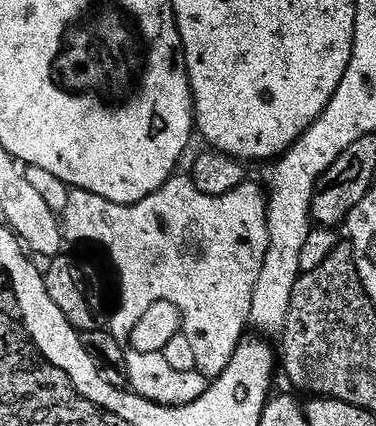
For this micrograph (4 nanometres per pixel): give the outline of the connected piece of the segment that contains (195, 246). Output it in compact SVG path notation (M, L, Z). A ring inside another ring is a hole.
M28 166L26 167L25 173L30 186L45 199L45 204L49 204L49 208L61 212L63 236L68 243L96 242L97 245L104 246L107 249L107 254L111 257L111 262L115 265L116 272L119 273L119 311L116 312L115 319L109 323L109 329L114 338L119 342L126 343L130 339L131 330L137 324L137 320L141 320L141 316L145 316L145 312L149 312L149 308L153 308L153 304L172 301L179 310L179 315L183 321L181 332L185 336L185 340L189 340L189 345L193 348L195 359L197 359L197 364L195 365L197 372L173 372L173 368L169 368L169 363L163 359L162 354L142 354L136 350L131 350L125 358L126 385L137 396L141 396L150 402L156 402L162 406L184 406L193 400L197 400L207 391L209 380L219 378L221 372L225 372L225 368L229 368L229 360L233 360L233 352L237 352L239 345L245 341L245 335L248 333L246 330L249 330L251 305L253 304L253 288L257 284L257 276L261 272L261 264L265 260L265 252L269 248L267 195L261 189L260 183L258 186L254 180L248 180L233 192L225 192L225 196L205 196L205 192L197 192L197 188L191 183L190 177L186 173L179 172L169 179L155 194L145 196L145 200L134 202L131 206L122 206L121 204L113 204L109 200L105 200L101 196L97 196L88 190L70 190L61 180L57 180L57 176L53 176L53 172L45 172L45 168ZM231 294L239 294L239 306L237 303L231 302Z

